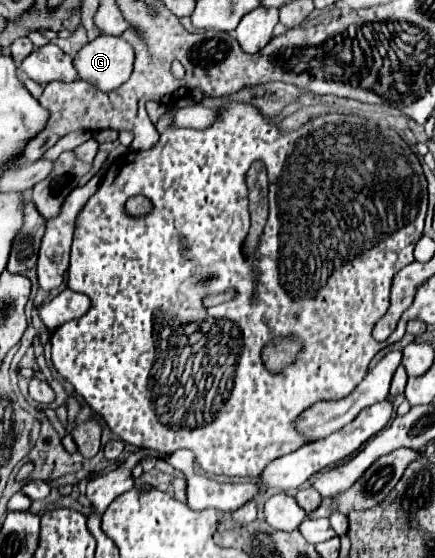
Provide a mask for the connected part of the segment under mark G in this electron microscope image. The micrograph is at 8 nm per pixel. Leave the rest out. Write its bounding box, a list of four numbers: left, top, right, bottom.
[74,36,134,92]

